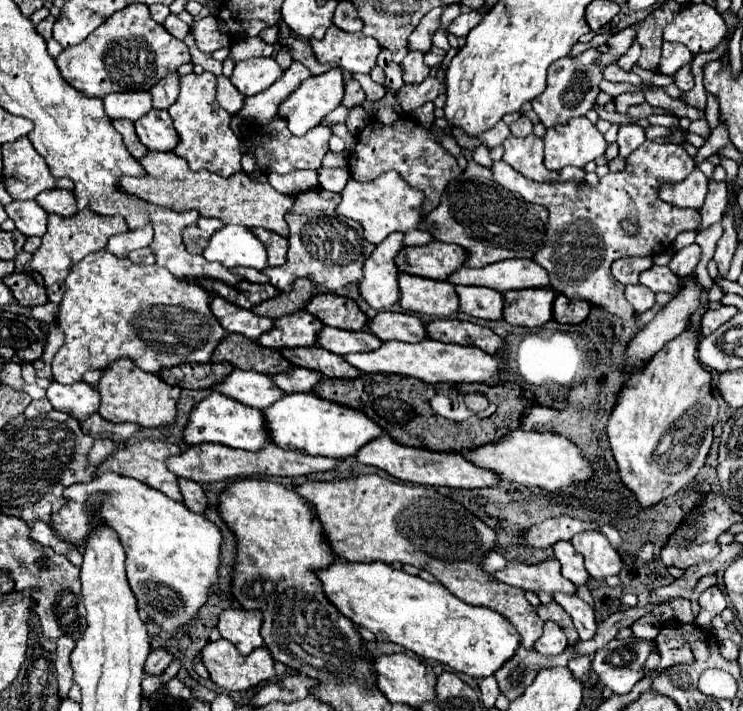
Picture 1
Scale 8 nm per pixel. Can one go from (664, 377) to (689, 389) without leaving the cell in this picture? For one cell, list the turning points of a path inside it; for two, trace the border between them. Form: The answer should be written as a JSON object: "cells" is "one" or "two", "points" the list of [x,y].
{"cells":"one","points":[[679,382]]}

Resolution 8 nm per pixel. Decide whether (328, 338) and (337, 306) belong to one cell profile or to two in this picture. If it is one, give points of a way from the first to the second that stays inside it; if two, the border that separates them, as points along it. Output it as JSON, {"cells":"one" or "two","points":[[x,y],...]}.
{"cells":"two","points":[[323,326],[341,328],[342,330],[347,331],[358,331],[366,328]]}

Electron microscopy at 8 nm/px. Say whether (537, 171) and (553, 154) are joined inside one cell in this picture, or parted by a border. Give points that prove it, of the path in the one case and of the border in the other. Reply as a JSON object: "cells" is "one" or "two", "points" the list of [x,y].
{"cells":"two","points":[[543,138],[545,144],[543,157],[546,168],[548,168],[548,170],[558,171],[564,169],[566,166],[575,166],[584,169]]}

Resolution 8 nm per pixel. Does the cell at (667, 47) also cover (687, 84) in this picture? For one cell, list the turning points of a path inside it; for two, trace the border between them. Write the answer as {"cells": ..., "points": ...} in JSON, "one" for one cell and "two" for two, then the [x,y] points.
{"cells":"two","points":[[673,77],[673,75],[676,72],[678,72],[678,70],[681,70],[683,67],[686,67],[688,64],[691,64]]}

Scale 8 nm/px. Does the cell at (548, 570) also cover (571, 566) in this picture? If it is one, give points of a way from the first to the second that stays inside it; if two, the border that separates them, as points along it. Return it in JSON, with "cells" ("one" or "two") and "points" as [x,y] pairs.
{"cells":"two","points":[[553,557],[555,557],[555,559],[559,562],[559,567],[562,571],[562,576],[570,580],[570,582],[573,582],[574,586],[577,587]]}

